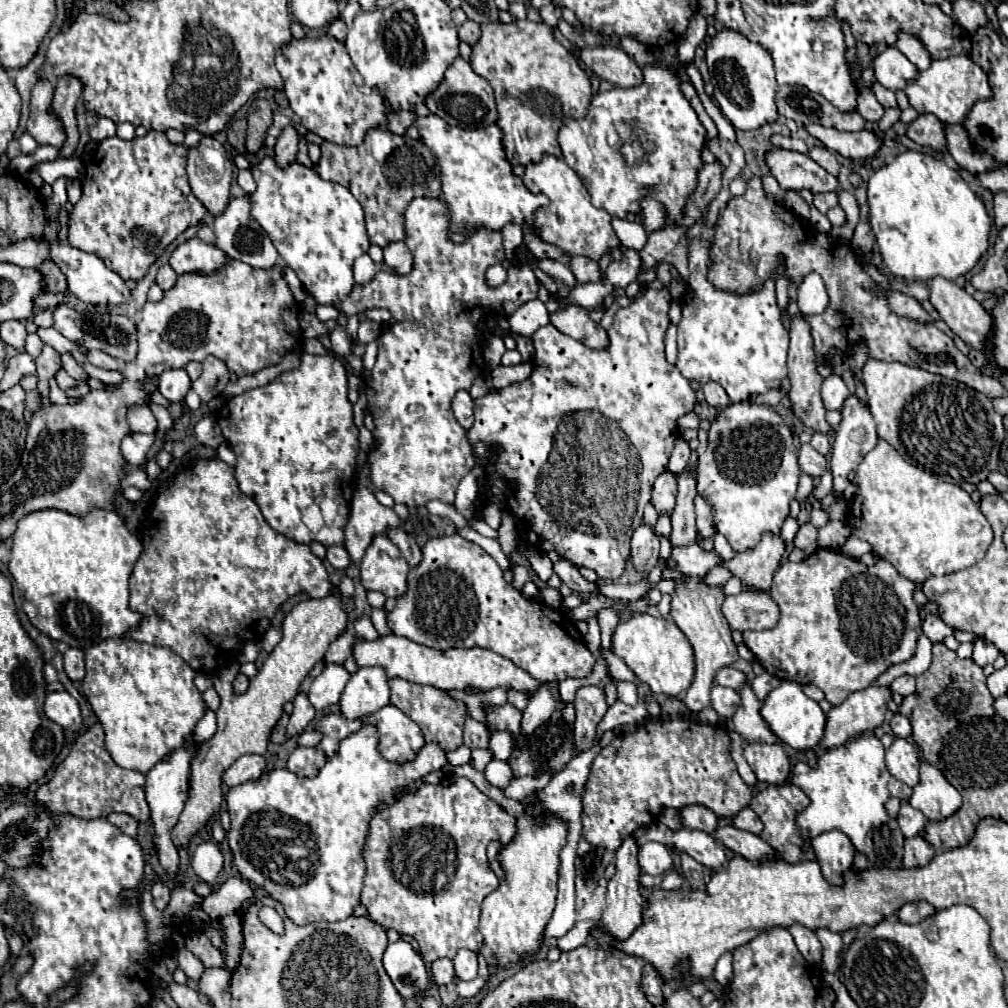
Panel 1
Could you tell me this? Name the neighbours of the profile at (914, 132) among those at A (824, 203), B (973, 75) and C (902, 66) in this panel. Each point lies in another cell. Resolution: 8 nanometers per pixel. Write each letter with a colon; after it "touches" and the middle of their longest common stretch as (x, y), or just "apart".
A: apart
B: touches (934, 115)
C: apart

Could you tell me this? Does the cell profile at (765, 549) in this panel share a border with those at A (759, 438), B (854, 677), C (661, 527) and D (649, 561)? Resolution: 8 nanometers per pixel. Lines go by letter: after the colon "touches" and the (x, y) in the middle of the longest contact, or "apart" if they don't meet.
A: touches (758, 542)
B: touches (773, 576)
C: apart
D: apart

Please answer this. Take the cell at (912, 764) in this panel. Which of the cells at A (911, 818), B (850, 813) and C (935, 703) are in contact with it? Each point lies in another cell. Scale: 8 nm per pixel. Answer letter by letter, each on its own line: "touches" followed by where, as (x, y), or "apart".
A: apart
B: touches (894, 775)
C: touches (914, 742)

